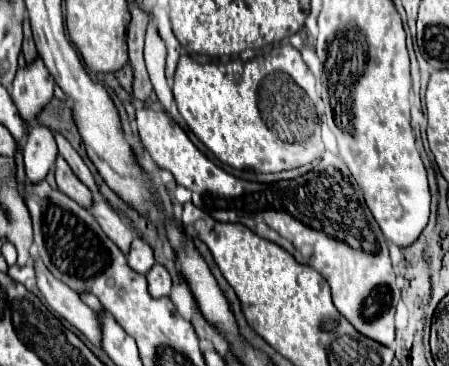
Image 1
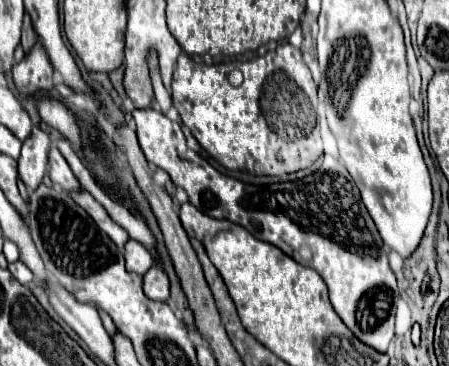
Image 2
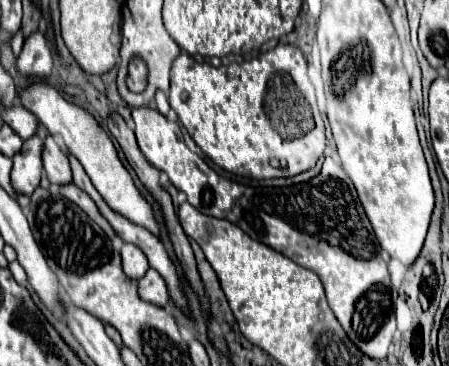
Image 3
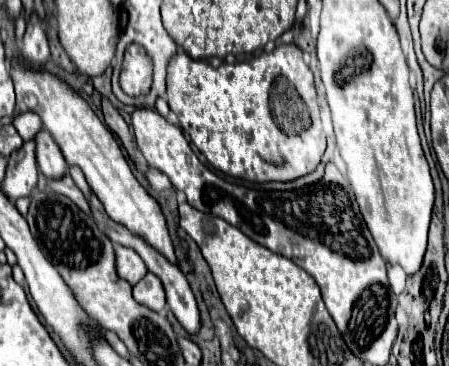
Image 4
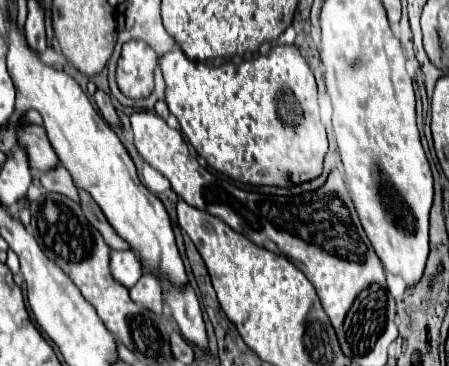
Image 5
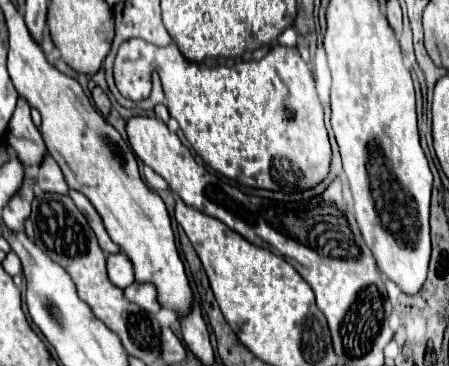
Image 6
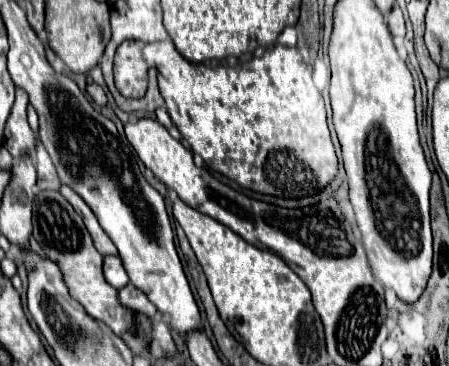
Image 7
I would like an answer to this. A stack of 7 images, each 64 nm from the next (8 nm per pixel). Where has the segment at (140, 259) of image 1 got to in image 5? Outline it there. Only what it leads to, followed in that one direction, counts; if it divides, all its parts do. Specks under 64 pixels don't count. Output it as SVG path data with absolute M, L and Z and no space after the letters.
M122 250L122 252L112 252L110 254L110 272L116 282L124 284L126 288L132 288L140 276L142 276L142 266L132 252Z

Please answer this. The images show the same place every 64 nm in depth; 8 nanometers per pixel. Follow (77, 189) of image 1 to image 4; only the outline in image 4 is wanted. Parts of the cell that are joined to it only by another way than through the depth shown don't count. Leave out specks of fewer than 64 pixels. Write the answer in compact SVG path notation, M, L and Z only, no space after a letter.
M40 130L34 136L36 142L36 164L38 170L46 178L62 178L64 172L68 170L68 164L60 152L60 148L54 144L52 136L46 130Z

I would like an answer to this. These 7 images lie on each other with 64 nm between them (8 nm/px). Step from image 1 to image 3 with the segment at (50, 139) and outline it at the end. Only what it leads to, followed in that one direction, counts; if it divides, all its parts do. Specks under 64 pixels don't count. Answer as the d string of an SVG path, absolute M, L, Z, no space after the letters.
M32 136L30 140L24 142L20 152L14 154L12 158L14 166L10 172L10 180L12 180L12 188L16 194L30 196L38 188L40 174L42 174L40 146L42 146L42 138Z

